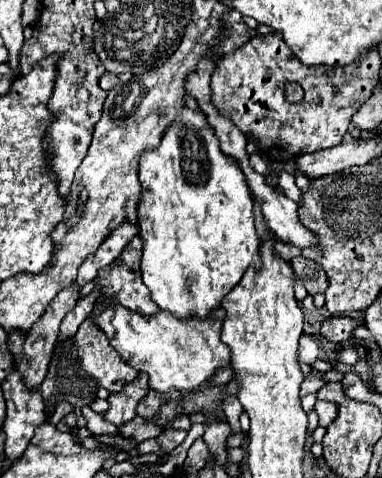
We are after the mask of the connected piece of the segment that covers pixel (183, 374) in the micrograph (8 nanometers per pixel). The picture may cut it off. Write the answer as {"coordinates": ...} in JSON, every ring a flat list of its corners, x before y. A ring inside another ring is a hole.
{"coordinates":[[117,305,105,309,101,317,95,319,95,323,99,323,99,327,109,337,109,343,131,367,149,375,149,387,159,393,167,393,169,389,177,389,185,395,195,393,209,385,217,369,231,363,231,349,219,337,223,325,223,317,219,315,205,319,205,323,197,323,197,319,181,323,167,311,143,317]]}

